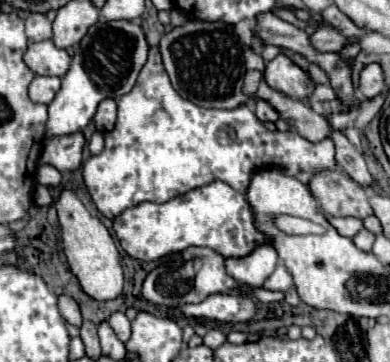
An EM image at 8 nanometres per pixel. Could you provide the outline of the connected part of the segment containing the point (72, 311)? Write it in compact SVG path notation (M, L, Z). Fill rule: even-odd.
M60 296L60 310L64 314L64 318L74 324L74 326L80 326L80 312L78 312L78 306L74 300L70 300L68 296Z

